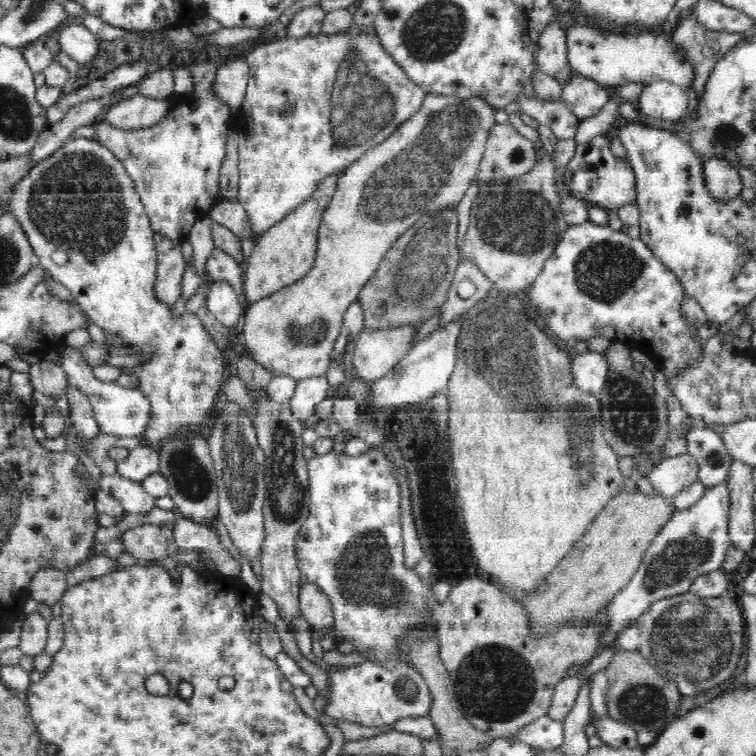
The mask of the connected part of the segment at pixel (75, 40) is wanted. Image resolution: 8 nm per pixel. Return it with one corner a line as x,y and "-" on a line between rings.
70,23
58,36
59,46
68,56
79,62
81,66
92,62
96,56
99,39
85,25

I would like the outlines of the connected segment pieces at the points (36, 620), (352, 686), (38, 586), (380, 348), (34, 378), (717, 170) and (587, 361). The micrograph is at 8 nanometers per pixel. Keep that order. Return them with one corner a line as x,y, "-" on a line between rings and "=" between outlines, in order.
38,611
25,615
22,623
19,650
27,656
41,655
47,644
48,623
=
394,658
388,665
362,662
354,666
326,672
328,676
328,704
322,713
364,726
392,725
407,717
427,716
432,707
432,696
424,678
408,663
=
54,567
40,569
28,586
29,598
50,607
60,602
68,589
65,571
=
404,325
403,329
364,329
364,327
362,327
360,329
359,335
357,336
357,341
355,342
354,356
352,359
353,368
354,368
354,371
352,371
353,380
360,381
360,383
362,381
372,382
370,384
370,386
372,386
374,381
378,381
379,378
387,376
387,374
390,373
391,370
394,369
395,366
399,364
399,360
409,351
409,347
411,346
411,344
413,344
412,340
414,340
414,336
416,336
416,330
412,329
412,326
410,325
=
40,360
31,364
29,377
34,390
53,398
66,395
69,388
68,377
62,369
62,365
56,365
52,361
=
707,159
703,168
706,187
714,199
720,200
720,203
728,203
741,195
743,184
739,170
730,162
=
595,351
578,353
573,356
571,373
580,390
598,393
607,379
607,360
603,353

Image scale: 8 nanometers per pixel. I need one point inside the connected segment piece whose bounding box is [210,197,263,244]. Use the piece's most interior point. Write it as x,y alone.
230,214

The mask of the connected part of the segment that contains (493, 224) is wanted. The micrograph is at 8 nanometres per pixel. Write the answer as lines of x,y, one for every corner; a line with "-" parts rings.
539,147
539,162
524,178
488,183
471,206
470,224
464,238
461,258
472,261
499,292
525,292
539,276
547,260
553,255
558,242
567,233
568,224
563,219
562,178
556,172
552,157

